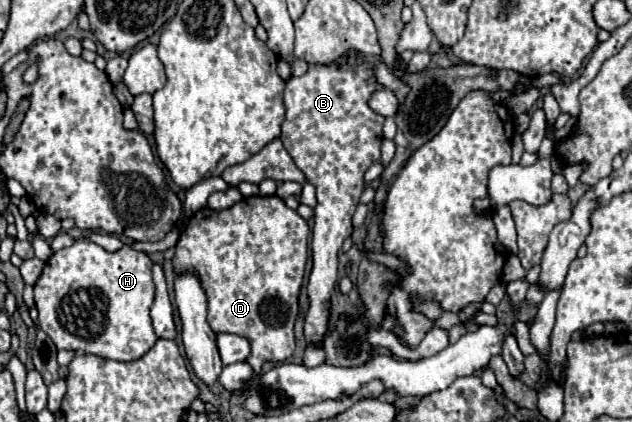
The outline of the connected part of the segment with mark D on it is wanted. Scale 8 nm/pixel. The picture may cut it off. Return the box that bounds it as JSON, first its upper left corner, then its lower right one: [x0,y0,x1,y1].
[172,195,310,373]

